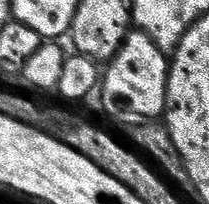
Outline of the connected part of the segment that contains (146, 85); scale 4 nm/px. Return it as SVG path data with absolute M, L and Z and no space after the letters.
M131 30L116 57L105 64L100 88L102 107L114 119L161 120L166 114L169 76L170 59L167 52L162 51L160 45L148 37L148 33Z

